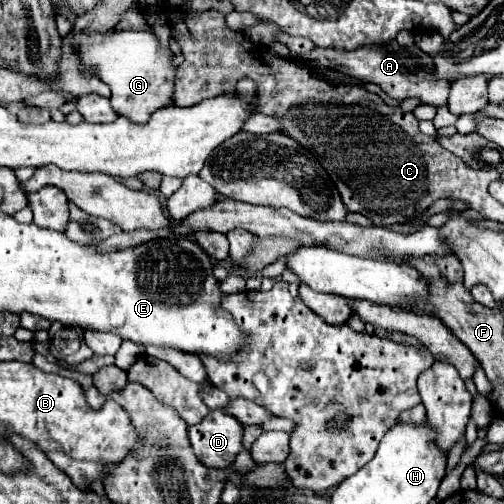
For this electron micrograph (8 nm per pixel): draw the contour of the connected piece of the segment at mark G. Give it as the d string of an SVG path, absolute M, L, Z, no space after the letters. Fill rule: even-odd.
M78 31L72 39L72 47L80 57L80 67L92 71L102 83L110 87L110 105L120 117L126 117L132 123L146 123L154 111L174 103L174 79L178 67L172 63L172 51L162 49L154 33Z

